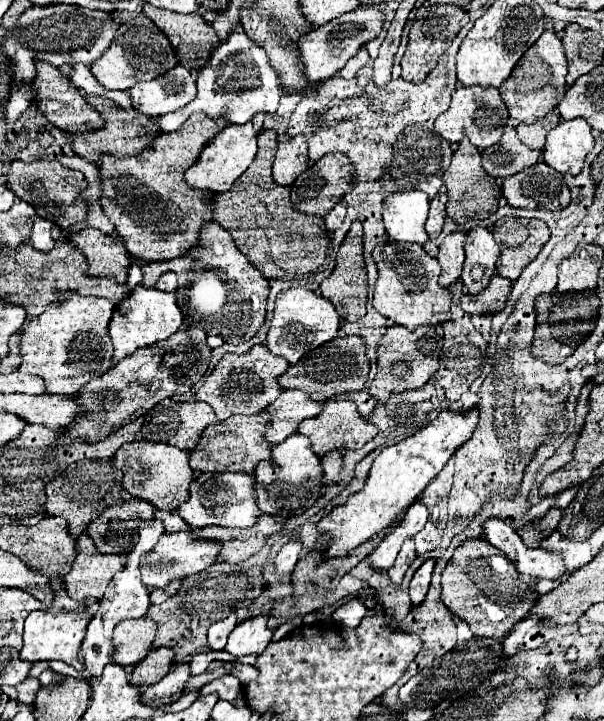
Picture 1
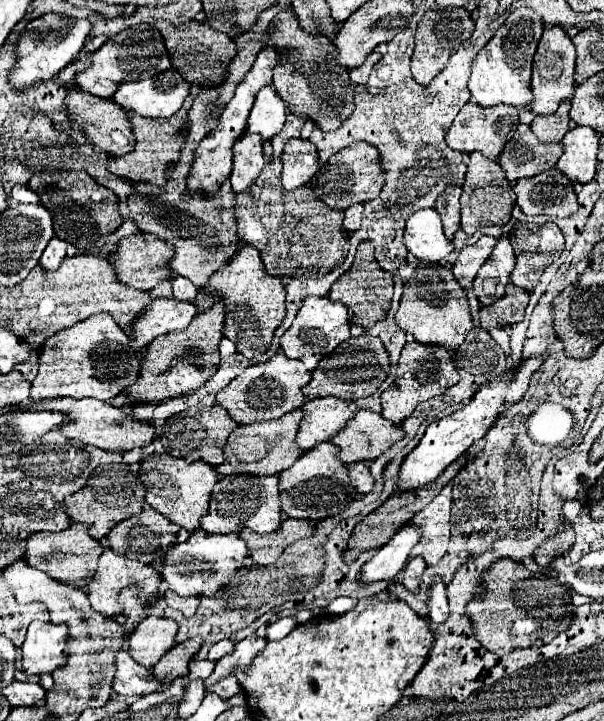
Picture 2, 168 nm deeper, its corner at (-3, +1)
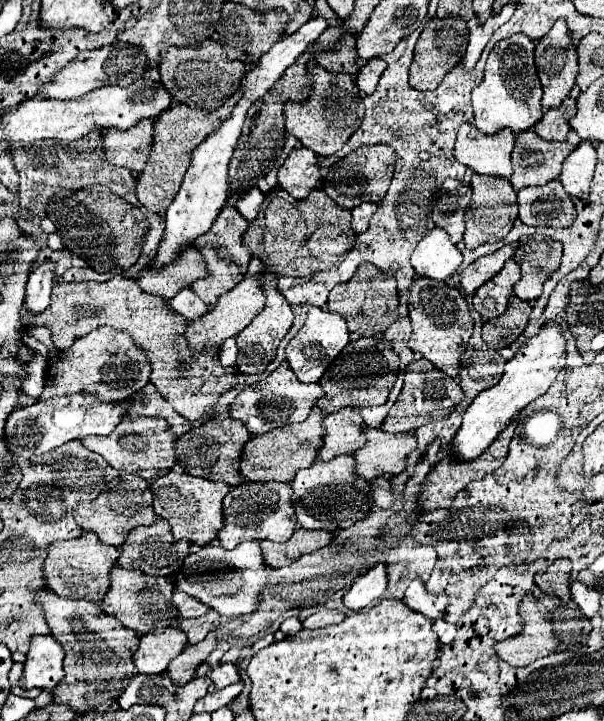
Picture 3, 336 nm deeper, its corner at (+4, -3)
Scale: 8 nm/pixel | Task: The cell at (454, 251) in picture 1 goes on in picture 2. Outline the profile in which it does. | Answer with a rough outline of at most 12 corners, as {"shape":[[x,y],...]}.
{"shape":[[481,236],[457,252],[451,272],[463,288],[491,254],[495,238]]}

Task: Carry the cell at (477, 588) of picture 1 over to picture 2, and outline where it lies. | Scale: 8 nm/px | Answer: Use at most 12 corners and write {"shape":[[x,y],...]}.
{"shape":[[501,558],[467,602],[497,656],[543,646],[571,622],[571,588]]}

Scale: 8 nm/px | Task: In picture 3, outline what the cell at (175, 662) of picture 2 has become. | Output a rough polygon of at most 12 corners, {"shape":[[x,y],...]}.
{"shape":[[216,634],[188,646],[166,670],[184,686],[216,648]]}

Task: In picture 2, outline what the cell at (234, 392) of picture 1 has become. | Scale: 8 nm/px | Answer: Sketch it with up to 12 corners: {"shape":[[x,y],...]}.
{"shape":[[277,352],[215,394],[239,424],[305,402],[311,372]]}

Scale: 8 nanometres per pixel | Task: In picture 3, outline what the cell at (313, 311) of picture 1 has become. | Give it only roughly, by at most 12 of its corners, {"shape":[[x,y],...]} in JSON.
{"shape":[[310,306],[286,348],[300,382],[320,382],[350,340],[340,314]]}

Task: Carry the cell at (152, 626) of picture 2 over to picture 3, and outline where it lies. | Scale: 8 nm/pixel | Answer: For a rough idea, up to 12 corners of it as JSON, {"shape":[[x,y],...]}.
{"shape":[[180,628],[140,638],[134,662],[140,674],[162,674],[188,646]]}

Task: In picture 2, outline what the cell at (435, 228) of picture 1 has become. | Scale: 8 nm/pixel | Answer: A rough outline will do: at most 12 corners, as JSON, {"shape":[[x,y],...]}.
{"shape":[[459,186],[445,188],[435,210],[451,240],[459,228]]}

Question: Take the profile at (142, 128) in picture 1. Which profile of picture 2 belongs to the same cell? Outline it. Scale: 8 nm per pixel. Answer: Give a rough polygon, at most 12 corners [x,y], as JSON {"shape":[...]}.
{"shape":[[187,96],[171,118],[127,112],[135,150],[109,156],[109,172],[163,186],[189,132]]}

